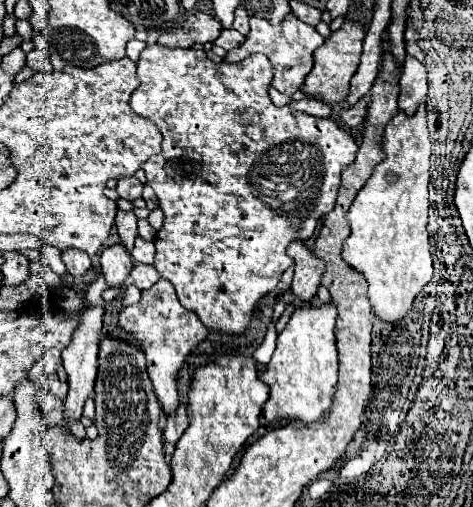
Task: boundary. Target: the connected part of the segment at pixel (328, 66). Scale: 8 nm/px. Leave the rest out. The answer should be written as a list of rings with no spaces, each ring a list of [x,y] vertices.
[[[345,21],[339,31],[331,33],[331,37],[325,41],[325,45],[321,45],[321,49],[315,51],[313,71],[307,75],[305,85],[301,89],[315,95],[317,99],[321,99],[323,103],[329,103],[329,105],[345,101],[347,93],[349,93],[349,81],[359,65],[365,31],[367,31],[367,25],[357,23],[357,21]]]

